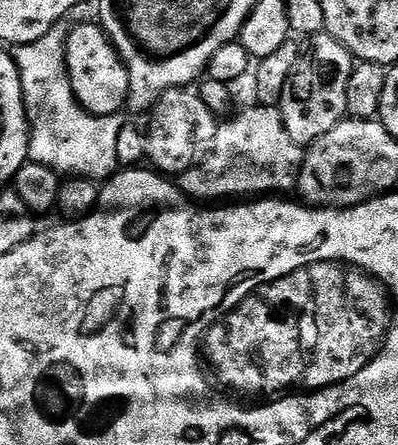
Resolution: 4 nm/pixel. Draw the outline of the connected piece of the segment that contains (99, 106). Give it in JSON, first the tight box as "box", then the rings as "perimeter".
{"box":[67,23,129,116],"perimeter":[[[76,23],[67,39],[67,73],[73,86],[73,94],[81,106],[94,116],[115,116],[128,103],[129,74],[123,65],[123,59],[111,45],[111,39],[103,33],[98,23]]]}

